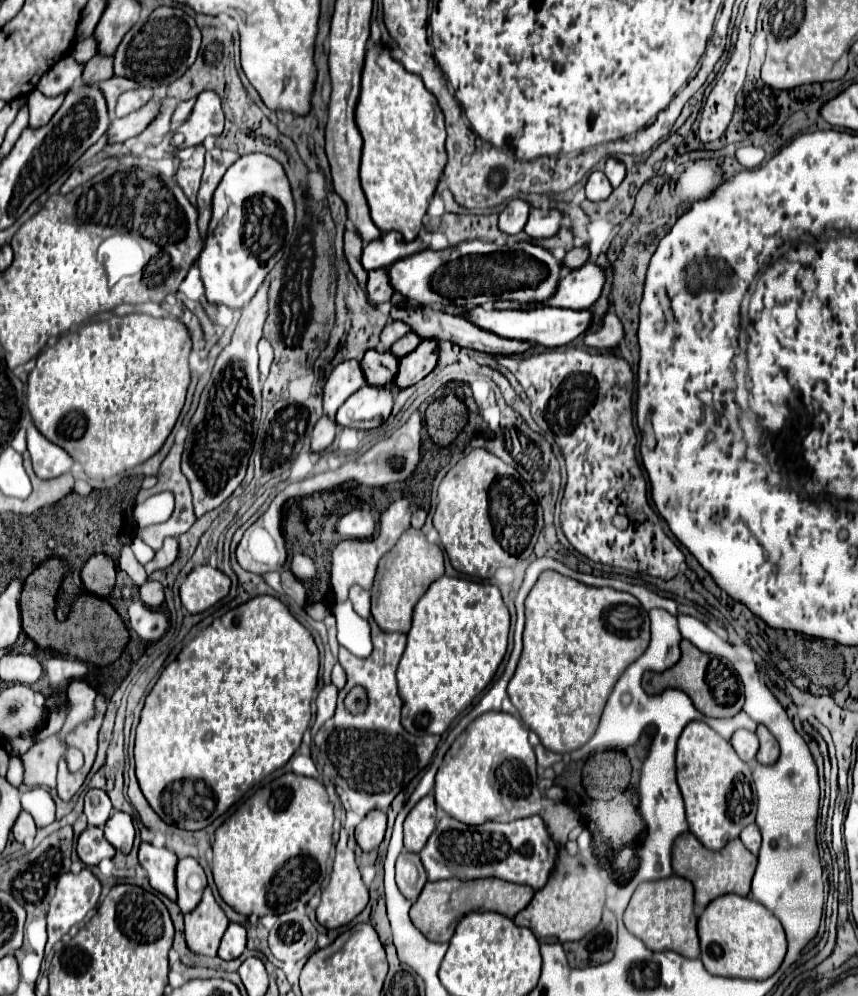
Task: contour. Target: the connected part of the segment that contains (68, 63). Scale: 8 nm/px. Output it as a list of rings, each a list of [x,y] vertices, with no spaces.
[[[64,56],[40,78],[36,88],[44,96],[58,96],[68,88],[72,88],[74,82],[80,78],[80,74],[82,74],[82,66],[76,64],[72,56]]]

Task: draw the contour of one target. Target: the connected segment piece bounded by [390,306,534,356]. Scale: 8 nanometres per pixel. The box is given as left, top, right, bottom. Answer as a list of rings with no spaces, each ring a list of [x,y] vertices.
[[[408,306],[408,308],[392,308],[390,310],[390,316],[396,318],[396,320],[402,320],[406,322],[414,332],[418,332],[422,338],[436,338],[436,340],[450,340],[452,344],[458,344],[462,348],[472,348],[472,350],[478,350],[478,352],[486,352],[486,354],[522,354],[526,350],[530,350],[534,344],[530,342],[524,342],[524,340],[510,340],[510,338],[502,338],[502,336],[496,336],[492,332],[486,332],[482,328],[478,328],[476,324],[468,322],[466,318],[460,318],[460,316],[450,316],[450,314],[444,314],[440,310],[434,310],[434,308],[416,308],[416,306]]]

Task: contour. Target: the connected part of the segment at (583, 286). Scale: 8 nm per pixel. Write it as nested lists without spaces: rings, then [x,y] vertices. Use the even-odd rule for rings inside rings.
[[[586,262],[582,268],[576,268],[562,278],[562,288],[558,288],[558,296],[550,300],[550,306],[588,310],[600,298],[604,282],[606,282],[604,268],[594,262]]]

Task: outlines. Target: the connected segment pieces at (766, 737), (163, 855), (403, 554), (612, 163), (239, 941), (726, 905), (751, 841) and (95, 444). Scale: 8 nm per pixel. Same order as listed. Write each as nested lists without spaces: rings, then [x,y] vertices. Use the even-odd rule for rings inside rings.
[[[758,726],[756,730],[756,736],[760,740],[760,748],[758,748],[758,754],[756,754],[756,760],[760,764],[774,764],[780,756],[780,746],[776,742],[776,738],[770,734],[770,730],[766,726]]]
[[[142,842],[138,858],[140,858],[140,866],[148,872],[150,886],[176,902],[176,898],[178,898],[178,892],[176,892],[178,858],[174,856],[174,852]]]
[[[408,528],[394,548],[382,558],[378,574],[372,586],[372,616],[384,632],[402,632],[410,630],[412,608],[426,588],[444,574],[444,556],[436,544],[430,544],[422,530]]]
[[[610,156],[610,158],[606,160],[606,168],[604,168],[604,174],[608,176],[610,184],[616,188],[616,186],[620,186],[620,182],[624,180],[624,176],[626,176],[626,168],[624,168],[624,164],[622,164],[618,158]]]
[[[230,924],[224,932],[218,956],[222,960],[234,960],[246,950],[246,930],[240,924]]]
[[[724,894],[716,900],[712,900],[704,912],[698,918],[698,936],[700,936],[700,948],[702,956],[700,960],[704,962],[706,970],[716,976],[728,976],[728,978],[754,978],[754,980],[764,980],[770,978],[778,966],[784,960],[786,954],[786,936],[780,920],[760,902],[738,896],[738,894]]]
[[[750,824],[746,830],[742,830],[742,834],[740,834],[740,840],[742,840],[742,844],[752,852],[752,854],[758,854],[758,850],[760,850],[760,830],[758,830],[758,826],[756,824]]]
[[[126,314],[126,316],[112,316],[110,320],[102,320],[102,322],[92,322],[92,324],[84,324],[80,326],[76,332],[70,332],[62,338],[58,338],[58,342],[50,348],[46,348],[38,360],[36,360],[36,368],[30,372],[28,376],[28,410],[32,414],[32,420],[36,424],[36,428],[54,444],[62,446],[74,460],[78,460],[86,472],[88,478],[94,480],[106,480],[112,478],[120,472],[126,472],[138,464],[142,464],[144,460],[148,460],[150,456],[154,456],[162,444],[166,442],[168,434],[172,432],[180,410],[184,406],[186,400],[186,392],[188,392],[188,384],[190,384],[190,368],[188,368],[188,356],[192,352],[192,338],[188,328],[172,318],[154,318],[150,314]]]

